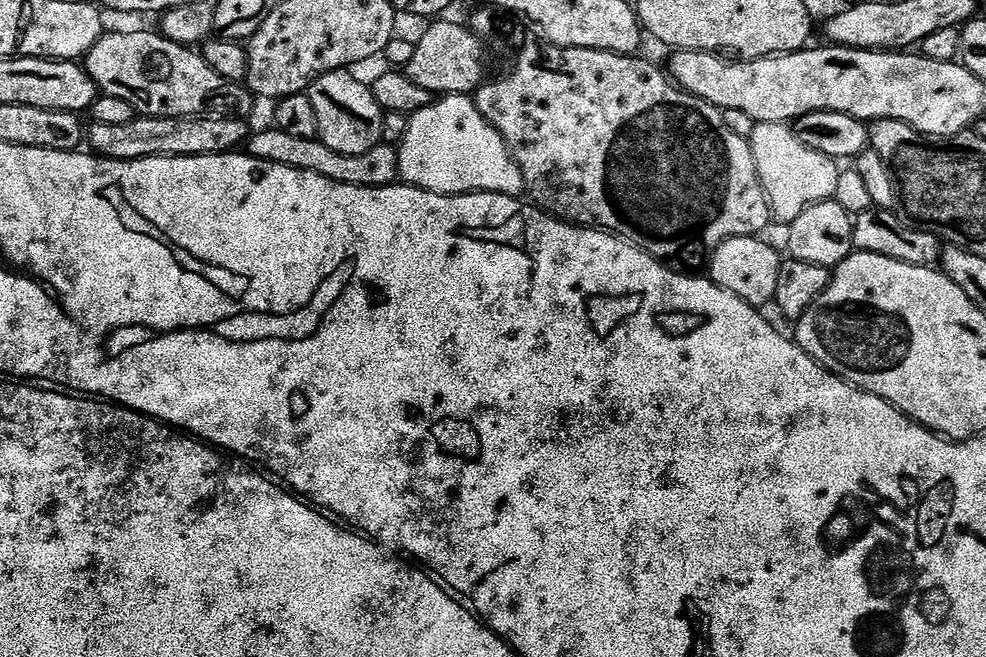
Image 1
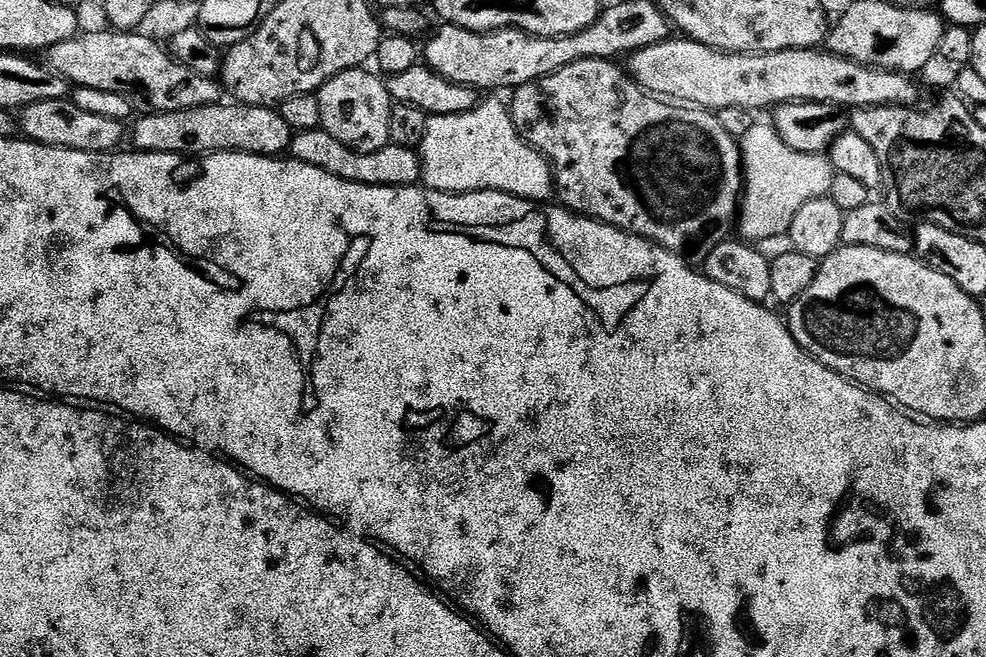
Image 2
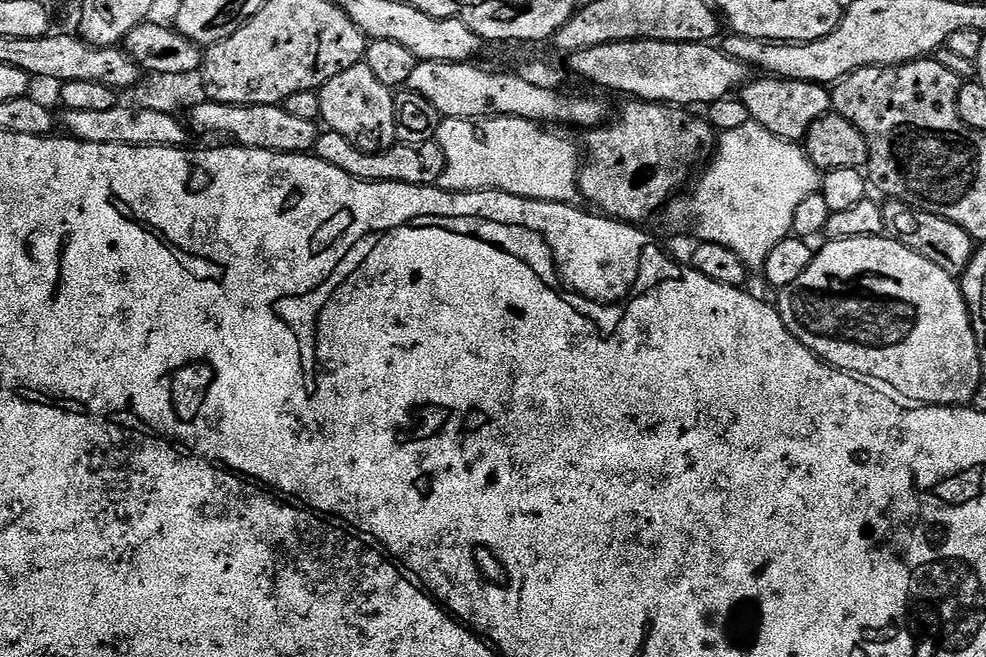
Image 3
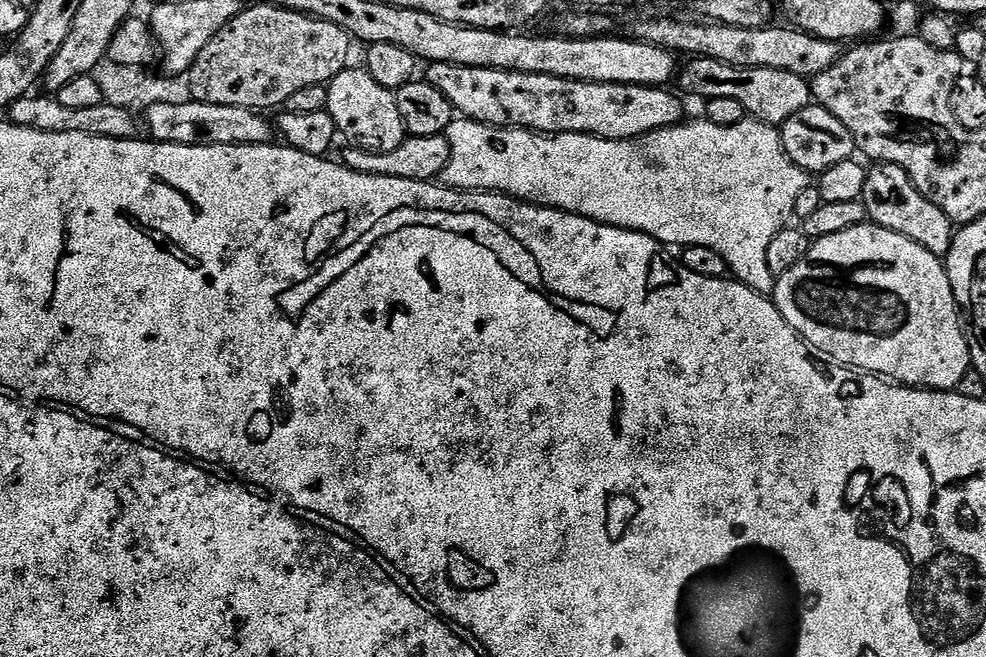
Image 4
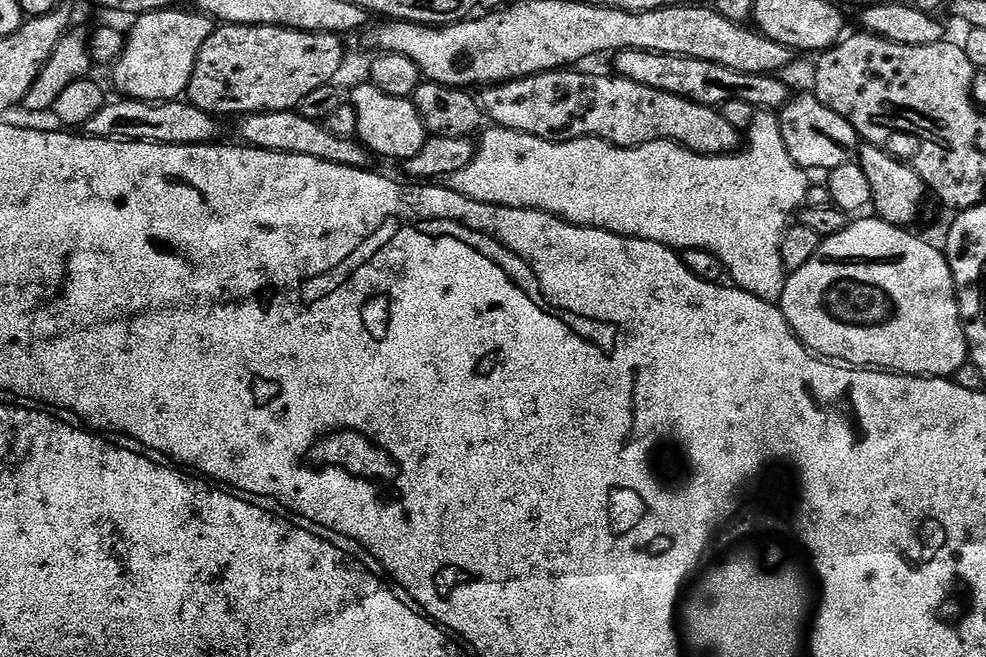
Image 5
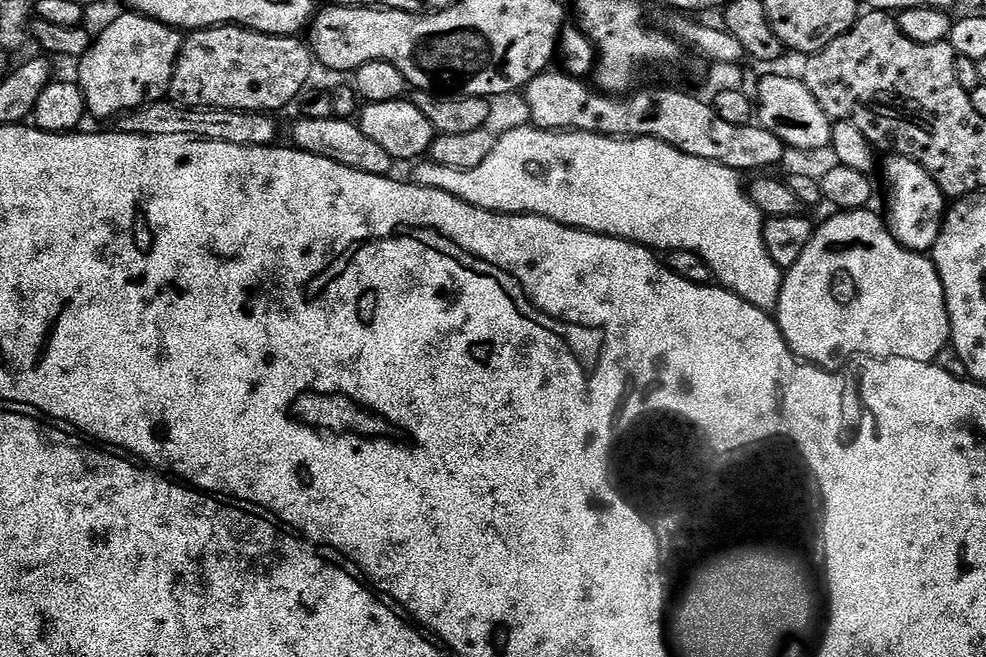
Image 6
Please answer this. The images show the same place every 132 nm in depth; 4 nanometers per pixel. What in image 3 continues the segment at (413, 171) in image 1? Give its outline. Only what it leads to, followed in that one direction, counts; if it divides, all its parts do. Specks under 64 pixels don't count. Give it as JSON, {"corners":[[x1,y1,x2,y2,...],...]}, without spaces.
{"corners":[[489,116,475,120,441,119,436,140,442,146,446,166,439,187,445,192,505,192,527,200,572,204,580,196,578,181,582,156,577,145,575,148,570,141,552,132,555,131,541,126,535,120,523,120,517,116]]}

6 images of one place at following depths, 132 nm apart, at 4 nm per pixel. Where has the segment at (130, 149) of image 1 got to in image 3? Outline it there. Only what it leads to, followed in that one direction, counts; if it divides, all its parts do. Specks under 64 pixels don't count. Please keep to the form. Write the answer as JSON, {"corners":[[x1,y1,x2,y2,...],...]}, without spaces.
{"corners":[[207,102,197,108,193,108,190,112,190,117,192,117,190,128,193,133,208,132,211,128,217,128,218,131,225,132,232,139,229,141,235,142,242,148,257,148,258,150,281,152,282,154,308,154,316,147,317,121,298,118,297,115,288,113,279,104,214,104]]}

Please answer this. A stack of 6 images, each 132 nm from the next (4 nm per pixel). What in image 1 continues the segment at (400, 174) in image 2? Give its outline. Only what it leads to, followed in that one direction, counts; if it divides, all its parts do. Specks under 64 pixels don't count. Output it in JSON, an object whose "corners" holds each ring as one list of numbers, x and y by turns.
{"corners":[[269,126,265,132,260,132,251,137,246,145,247,155,274,162,282,166,290,166,298,170,306,170,314,174,322,174,322,178,330,178,334,182,342,182,350,186,362,186,363,188,387,188,400,180,400,154,393,145,382,142,374,146,366,154,351,156,350,154,338,154,338,150,330,150,320,139,307,140,296,138]]}

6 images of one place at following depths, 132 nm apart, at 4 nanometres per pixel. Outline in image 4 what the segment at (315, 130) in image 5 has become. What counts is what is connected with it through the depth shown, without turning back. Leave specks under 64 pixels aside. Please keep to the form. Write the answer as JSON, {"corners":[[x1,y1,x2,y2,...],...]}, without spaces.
{"corners":[[190,100,187,103,172,104,159,103,150,106,143,113,142,120,148,123,147,135,157,144,181,144,190,146,258,146,259,144,270,144,274,140,274,124,267,120,267,115,261,114,254,108,243,108,242,106,218,106,214,102,202,102,201,100]]}

